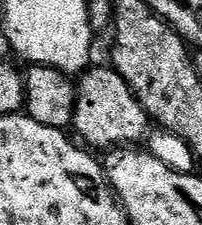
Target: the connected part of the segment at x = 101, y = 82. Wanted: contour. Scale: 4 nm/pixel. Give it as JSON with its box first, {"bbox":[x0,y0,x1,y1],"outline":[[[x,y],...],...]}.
{"bbox":[72,67,152,151],"outline":[[[90,67],[77,78],[72,129],[87,141],[85,144],[91,150],[109,151],[115,147],[137,146],[138,140],[145,135],[146,128],[151,128],[151,125],[152,122],[147,117],[144,107],[128,87],[128,83],[124,83],[117,69]]]}

